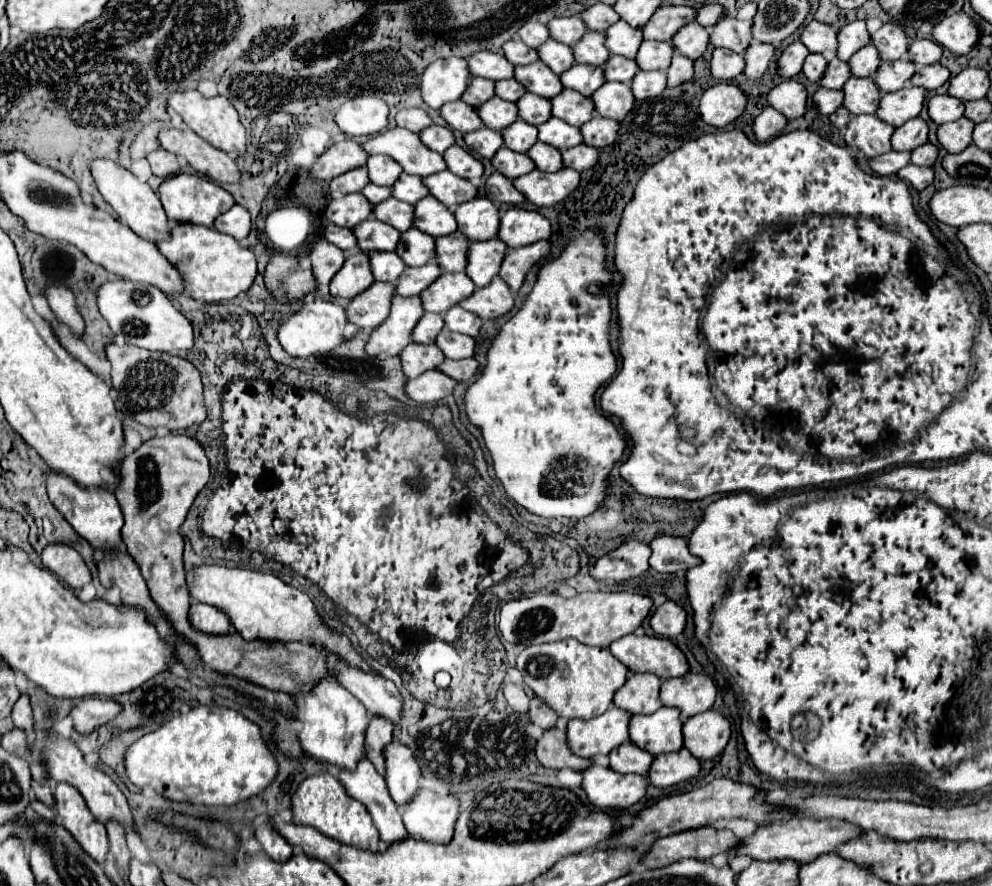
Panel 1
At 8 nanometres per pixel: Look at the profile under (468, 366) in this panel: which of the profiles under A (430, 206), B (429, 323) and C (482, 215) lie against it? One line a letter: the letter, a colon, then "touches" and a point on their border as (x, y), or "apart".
A: apart
B: apart
C: apart

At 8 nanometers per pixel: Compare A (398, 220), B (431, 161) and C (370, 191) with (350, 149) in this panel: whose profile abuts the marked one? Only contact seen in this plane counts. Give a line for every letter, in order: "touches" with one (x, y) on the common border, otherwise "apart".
A: apart
B: touches (365, 150)
C: apart

